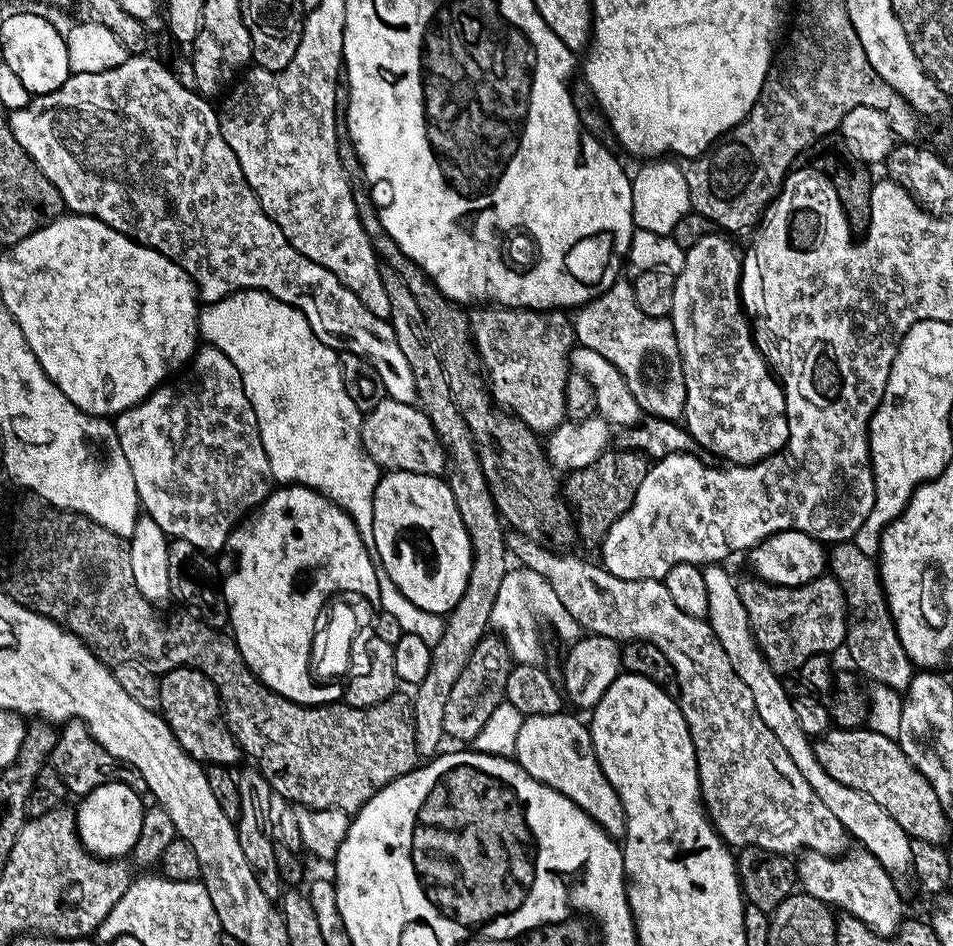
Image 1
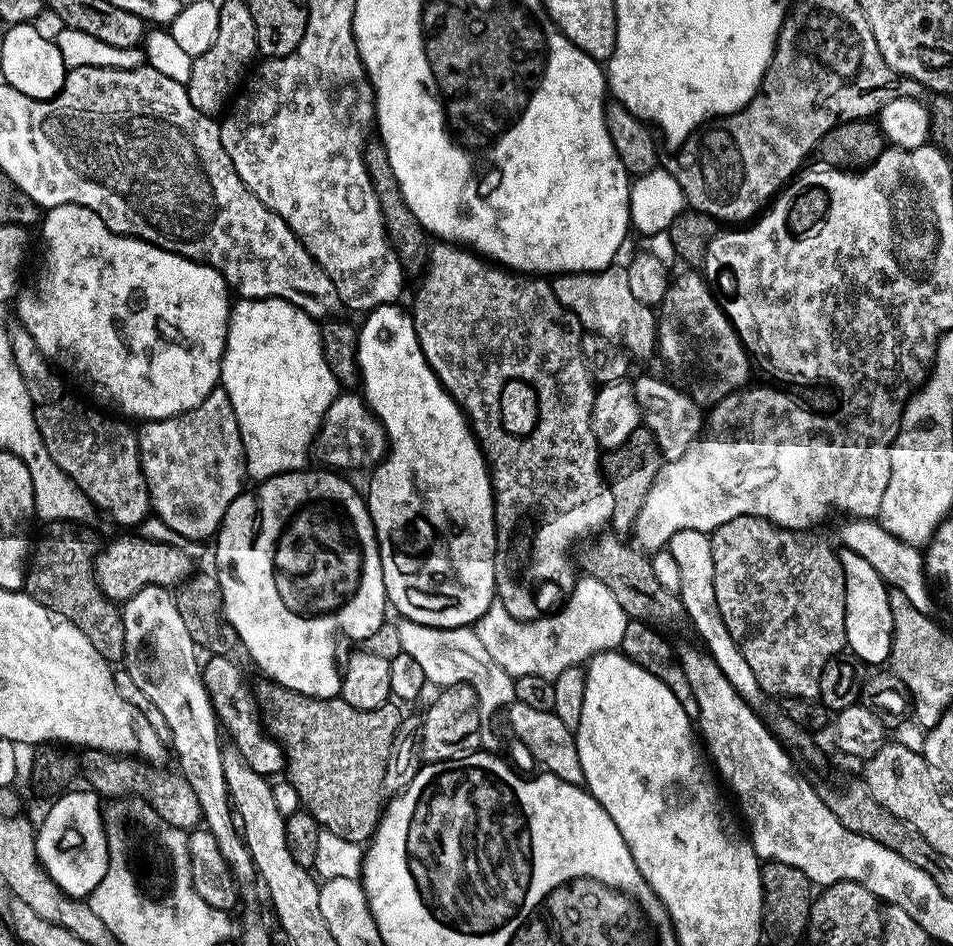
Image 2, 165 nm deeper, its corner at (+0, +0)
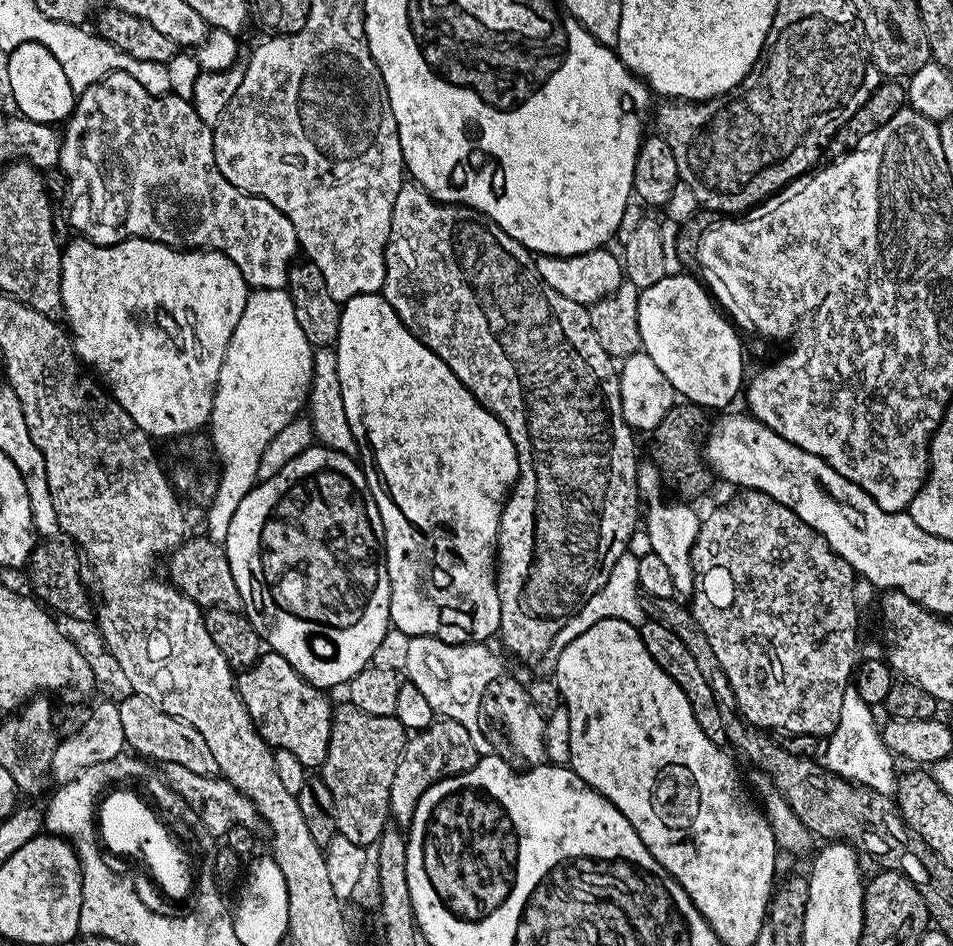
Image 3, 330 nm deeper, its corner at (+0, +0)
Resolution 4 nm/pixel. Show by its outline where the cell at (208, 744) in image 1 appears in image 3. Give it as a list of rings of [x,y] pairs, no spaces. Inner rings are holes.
[[[271,650],[261,651],[260,657],[236,676],[236,689],[269,748],[288,750],[307,770],[323,769],[334,704],[324,697],[327,695],[321,689],[305,682],[282,654]]]

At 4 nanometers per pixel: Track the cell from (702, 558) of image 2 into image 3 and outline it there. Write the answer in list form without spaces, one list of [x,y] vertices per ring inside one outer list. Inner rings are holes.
[[[641,463],[636,470],[636,484],[640,488],[640,495],[646,501],[646,516],[648,512],[648,545],[647,547],[654,553],[658,554],[658,558],[662,558],[662,562],[666,565],[666,570],[670,570],[670,578],[674,578],[674,590],[681,597],[691,597],[692,589],[696,587],[696,576],[692,572],[692,547],[698,538],[698,530],[700,529],[701,513],[696,513],[691,503],[679,502],[675,504],[672,500],[663,500],[660,497],[660,480],[662,481],[662,473],[655,463]]]

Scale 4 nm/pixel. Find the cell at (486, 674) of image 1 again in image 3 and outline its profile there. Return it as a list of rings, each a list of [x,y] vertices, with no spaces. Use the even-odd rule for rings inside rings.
[[[436,718],[428,728],[409,735],[398,762],[398,770],[394,770],[394,783],[390,785],[388,811],[391,819],[400,826],[409,824],[414,818],[414,806],[418,806],[418,798],[422,798],[430,786],[448,776],[457,776],[470,770],[480,758],[469,731],[460,722]]]

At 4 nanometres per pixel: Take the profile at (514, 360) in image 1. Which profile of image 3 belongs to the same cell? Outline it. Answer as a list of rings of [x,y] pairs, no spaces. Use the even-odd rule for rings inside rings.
[[[406,182],[398,190],[398,198],[394,198],[394,210],[390,214],[390,238],[386,246],[386,254],[384,255],[386,262],[386,278],[384,279],[384,286],[382,295],[387,300],[388,305],[396,312],[396,316],[400,321],[408,327],[413,334],[428,347],[431,352],[438,354],[438,358],[442,358],[442,362],[446,362],[446,366],[450,366],[450,370],[454,370],[454,374],[462,382],[462,386],[466,386],[466,390],[470,390],[470,394],[474,394],[474,398],[486,410],[490,410],[498,418],[498,422],[502,422],[502,426],[506,426],[506,430],[510,434],[510,442],[514,442],[516,453],[518,454],[518,462],[520,463],[520,477],[516,479],[515,484],[512,485],[511,493],[504,502],[504,512],[500,516],[500,535],[498,537],[498,571],[496,574],[496,589],[498,590],[498,602],[500,603],[500,630],[498,633],[499,639],[504,639],[504,644],[516,656],[521,656],[524,660],[532,660],[535,656],[543,657],[548,648],[552,644],[552,640],[560,630],[562,630],[565,621],[571,618],[583,606],[592,595],[597,594],[598,590],[606,586],[606,578],[610,577],[610,572],[622,554],[629,551],[632,540],[632,531],[636,528],[636,515],[641,515],[642,512],[642,497],[640,495],[640,488],[636,484],[636,470],[638,467],[638,459],[636,460],[636,440],[634,430],[624,421],[622,414],[622,402],[620,401],[620,374],[617,365],[614,363],[613,357],[606,354],[606,350],[602,350],[602,342],[598,342],[598,334],[594,334],[592,323],[588,317],[588,308],[583,304],[574,302],[570,298],[566,298],[562,294],[558,294],[558,290],[550,290],[550,286],[546,286],[546,282],[542,282],[542,278],[536,269],[536,261],[533,253],[524,248],[514,238],[510,238],[510,234],[506,234],[506,230],[502,230],[502,226],[498,226],[494,221],[483,216],[480,212],[474,211],[472,208],[466,208],[459,204],[441,204],[433,196],[428,194],[425,188],[420,187],[415,182]]]

